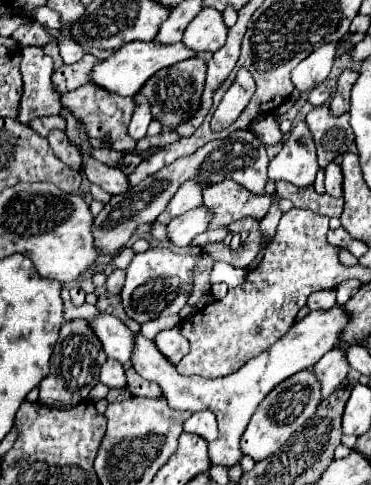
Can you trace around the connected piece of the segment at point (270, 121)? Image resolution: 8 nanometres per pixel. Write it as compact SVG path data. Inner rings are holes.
M256 116L256 120L252 122L250 130L254 134L258 134L258 138L264 144L276 144L282 140L282 132L274 120L274 116Z

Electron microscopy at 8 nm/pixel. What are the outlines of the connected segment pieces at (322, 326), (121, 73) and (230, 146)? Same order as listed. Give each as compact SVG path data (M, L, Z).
M336 304L330 310L312 310L304 320L296 322L288 334L272 344L266 352L256 356L254 360L248 360L238 372L222 378L200 378L200 376L182 376L176 372L174 364L170 360L164 360L160 356L160 350L156 344L144 336L138 334L136 338L136 350L132 356L134 370L146 378L156 382L162 388L162 394L166 396L170 408L174 410L212 410L218 420L218 438L210 442L210 460L212 464L224 464L232 466L240 462L240 436L244 428L248 426L248 420L252 418L258 404L266 398L266 394L278 386L288 376L312 368L328 350L334 348L336 340L340 338L340 332L344 332L344 324L348 322L348 312L344 312L344 306Z
M132 42L132 44L124 44L124 48L116 50L110 58L106 58L104 62L100 62L94 70L92 70L92 82L102 86L108 92L120 94L120 96L134 96L140 86L160 68L168 68L176 62L188 60L196 56L190 48L184 48L182 42L176 44L156 44L156 42Z
M236 130L230 132L226 138L218 138L212 142L206 142L196 152L188 156L180 156L170 166L158 170L156 174L142 180L136 188L132 188L126 196L112 196L112 200L104 206L104 210L94 218L92 234L96 238L96 246L100 248L100 254L116 254L124 244L130 240L130 236L136 232L138 224L154 222L160 212L164 212L166 204L172 200L180 184L188 180L200 180L202 184L210 182L216 184L220 180L236 180L244 184L254 194L264 194L264 186L268 182L266 176L268 168L268 156L266 146L250 132L250 130Z

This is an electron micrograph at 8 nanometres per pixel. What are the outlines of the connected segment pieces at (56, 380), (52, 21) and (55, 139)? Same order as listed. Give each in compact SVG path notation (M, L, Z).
M70 320L64 322L60 330L60 340L54 346L54 354L50 360L50 374L40 382L40 398L38 402L42 406L56 404L56 406L76 406L78 402L84 402L88 398L88 392L98 382L100 364L104 364L106 356L102 350L100 340L96 340L96 334L92 334L92 328L88 328L88 320Z
M44 6L44 8L36 8L36 20L40 20L40 24L48 24L48 28L54 28L54 30L60 28L58 12L50 10L48 6Z
M52 130L52 134L46 136L52 152L56 158L60 158L66 166L70 166L72 170L80 170L82 168L82 152L76 144L70 142L66 132L60 130Z

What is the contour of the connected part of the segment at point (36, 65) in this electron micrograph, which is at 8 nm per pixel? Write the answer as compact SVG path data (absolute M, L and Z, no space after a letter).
M42 48L22 50L22 80L24 94L20 102L18 120L28 124L34 116L48 116L60 112L60 92L52 84L54 62L42 52Z

